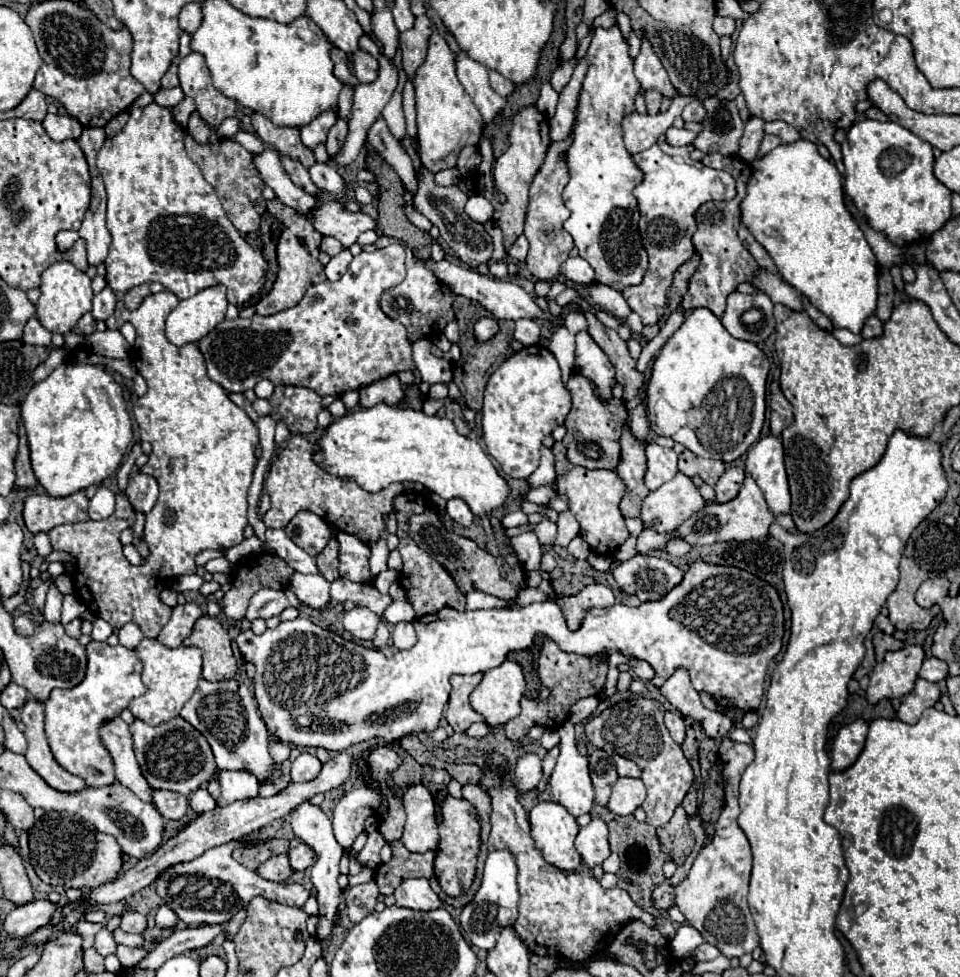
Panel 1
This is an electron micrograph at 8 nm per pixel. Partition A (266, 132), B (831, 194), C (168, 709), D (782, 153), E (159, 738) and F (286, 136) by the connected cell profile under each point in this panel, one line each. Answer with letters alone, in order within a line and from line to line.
A F
B D
C
E

